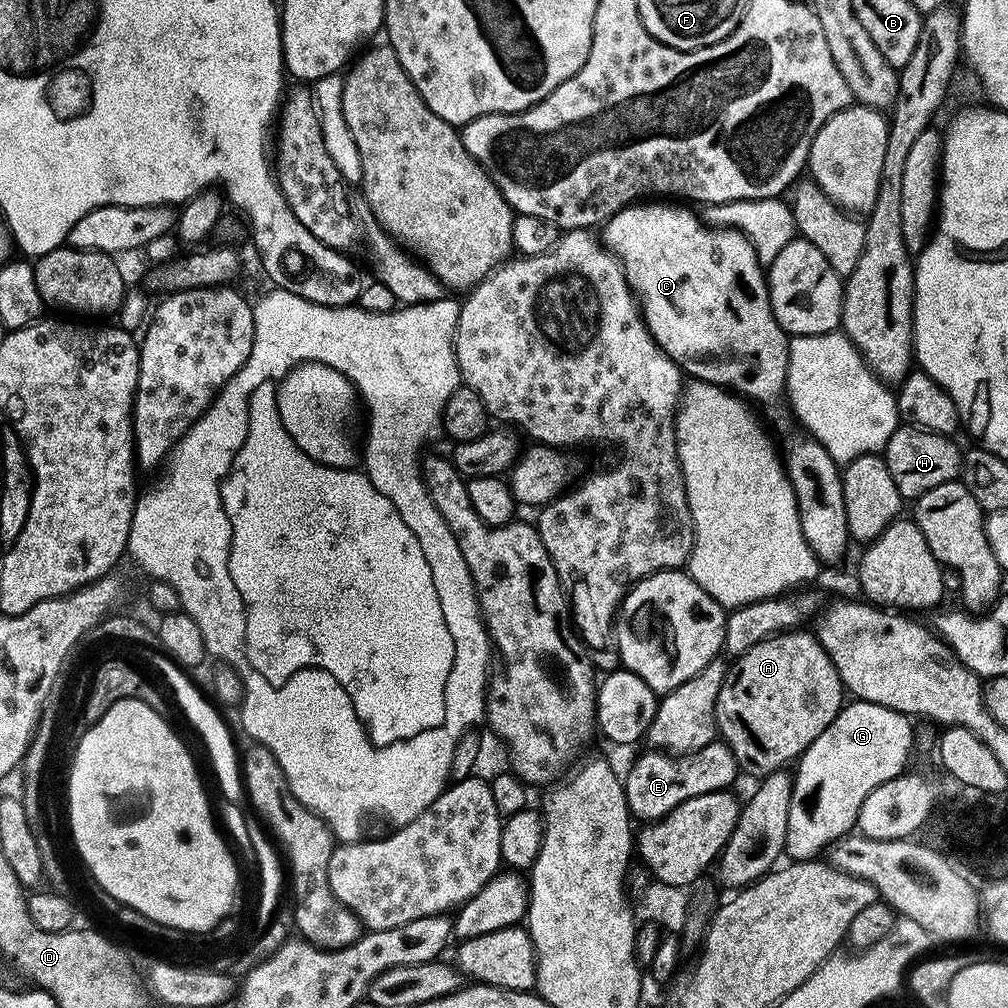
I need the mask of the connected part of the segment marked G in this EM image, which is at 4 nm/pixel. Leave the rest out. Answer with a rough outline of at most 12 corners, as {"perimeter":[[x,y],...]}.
{"perimeter":[[856,700],[795,765],[784,851],[817,859],[905,771],[909,717]]}

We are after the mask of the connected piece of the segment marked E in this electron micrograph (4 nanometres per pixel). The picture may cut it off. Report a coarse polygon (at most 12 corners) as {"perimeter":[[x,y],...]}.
{"perimeter":[[723,742],[647,750],[623,773],[628,810],[663,820],[738,777]]}

